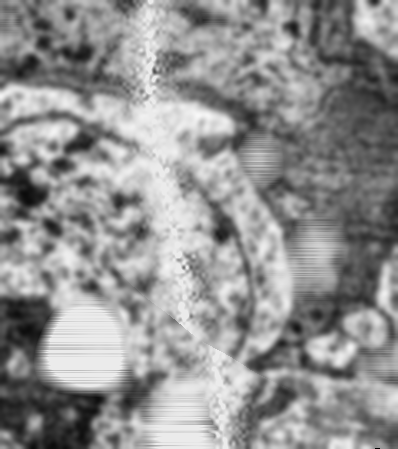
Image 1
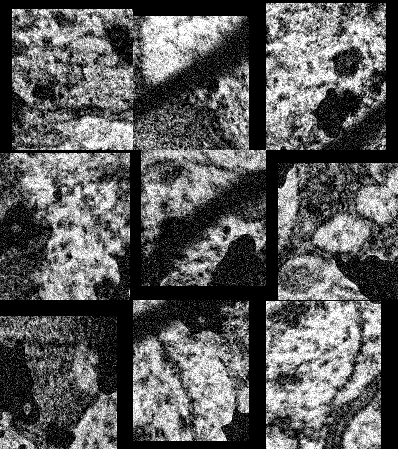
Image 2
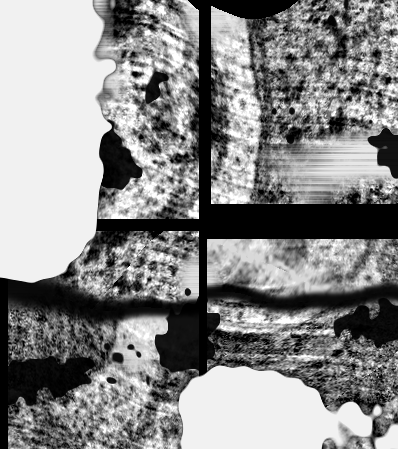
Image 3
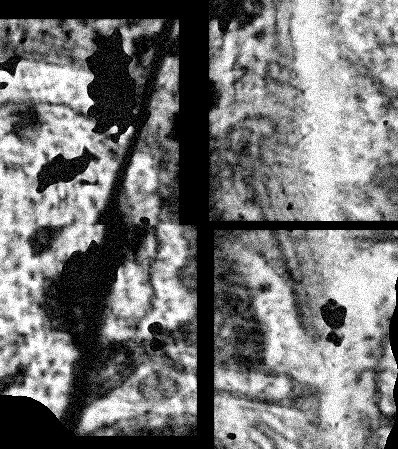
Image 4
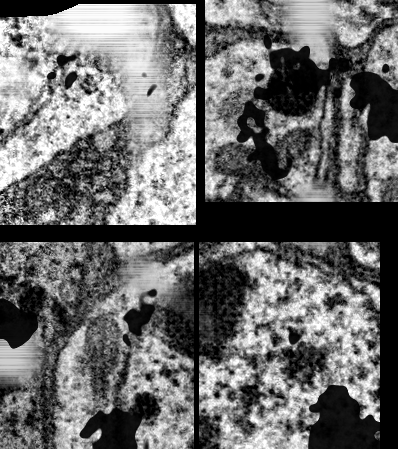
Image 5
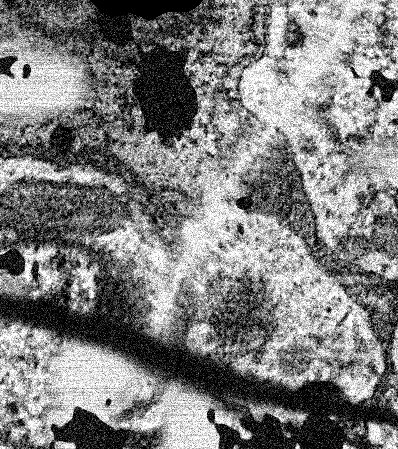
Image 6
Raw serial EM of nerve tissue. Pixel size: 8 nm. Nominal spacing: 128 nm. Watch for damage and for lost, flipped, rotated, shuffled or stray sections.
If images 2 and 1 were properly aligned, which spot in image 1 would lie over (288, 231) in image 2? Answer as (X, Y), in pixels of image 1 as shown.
(273, 340)

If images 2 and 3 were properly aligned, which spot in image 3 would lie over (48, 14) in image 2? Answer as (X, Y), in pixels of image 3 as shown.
(349, 80)

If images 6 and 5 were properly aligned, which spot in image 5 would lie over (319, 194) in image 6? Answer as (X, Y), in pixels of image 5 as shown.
(83, 133)

